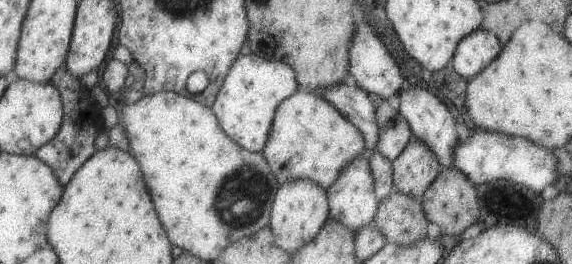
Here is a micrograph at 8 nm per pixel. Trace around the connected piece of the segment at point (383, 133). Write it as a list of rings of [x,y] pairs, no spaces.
[[[375,98],[374,103],[375,120],[378,126],[375,149],[382,157],[392,161],[412,139],[412,132],[392,102]]]

